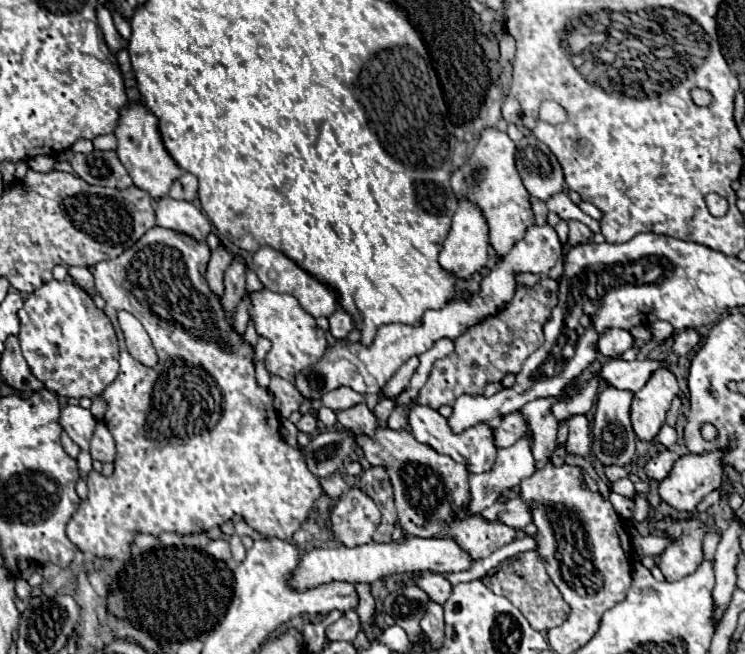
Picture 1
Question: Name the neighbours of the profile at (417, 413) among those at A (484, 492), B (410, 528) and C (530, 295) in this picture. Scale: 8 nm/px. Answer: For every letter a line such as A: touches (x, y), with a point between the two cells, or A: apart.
A: touches (490, 467)
B: touches (439, 452)
C: touches (425, 404)

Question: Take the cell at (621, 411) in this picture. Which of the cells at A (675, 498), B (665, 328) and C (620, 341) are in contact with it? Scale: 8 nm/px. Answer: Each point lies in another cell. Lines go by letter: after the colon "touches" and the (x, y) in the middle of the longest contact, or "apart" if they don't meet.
A: apart
B: apart
C: apart

